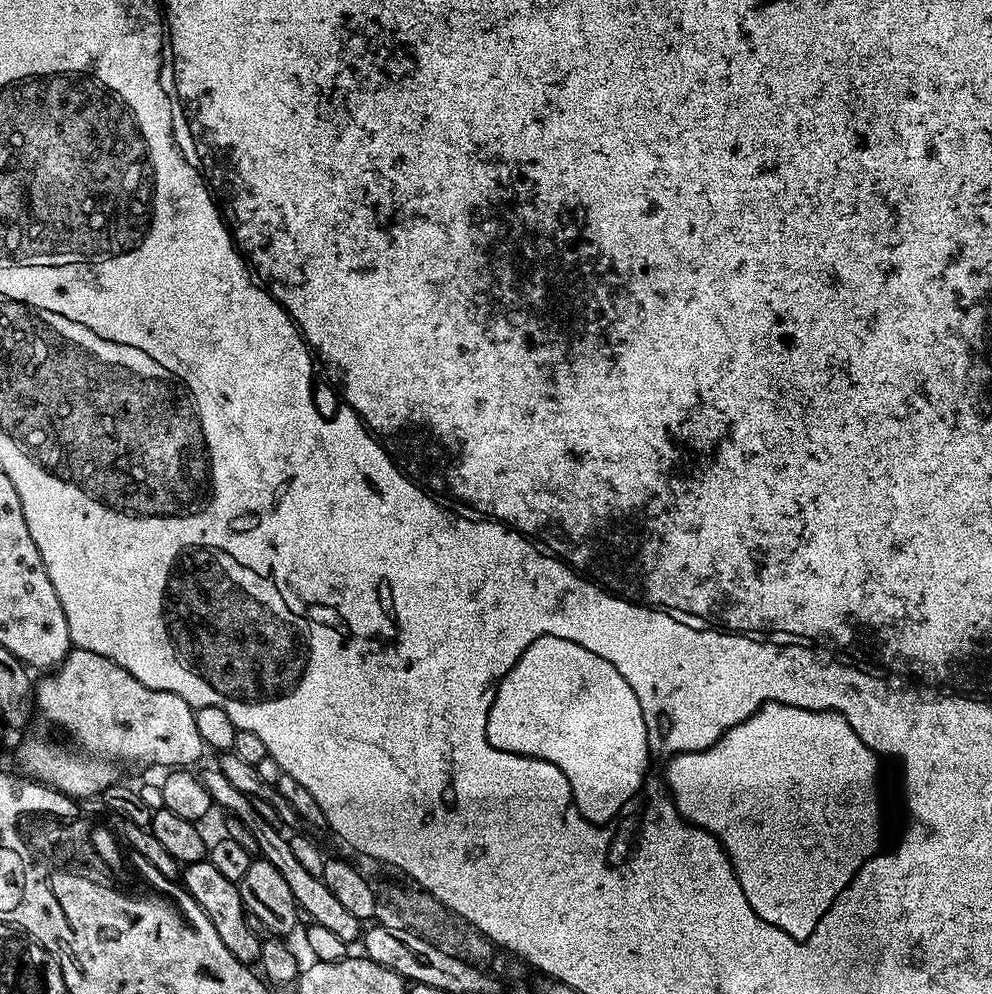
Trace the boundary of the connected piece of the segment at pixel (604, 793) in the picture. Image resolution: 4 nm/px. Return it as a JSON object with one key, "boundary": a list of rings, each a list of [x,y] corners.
{"boundary":[[[543,636],[530,642],[530,646],[524,651],[522,658],[518,658],[518,662],[500,679],[499,684],[495,685],[495,690],[496,697],[490,706],[490,714],[486,722],[486,734],[490,746],[503,752],[538,758],[542,762],[550,762],[554,766],[558,766],[558,770],[562,770],[562,774],[566,774],[566,782],[570,782],[576,809],[592,824],[604,826],[612,822],[608,820],[614,819],[635,798],[636,791],[644,784],[644,771],[648,768],[648,756],[650,757],[646,722],[642,718],[642,706],[638,706],[638,698],[634,694],[630,682],[626,682],[626,678],[622,678],[622,674],[618,674],[618,670],[614,666],[610,666],[610,662],[606,662],[606,658],[598,658],[598,654],[586,650],[586,646],[578,646],[578,642],[570,642],[566,638]]]}

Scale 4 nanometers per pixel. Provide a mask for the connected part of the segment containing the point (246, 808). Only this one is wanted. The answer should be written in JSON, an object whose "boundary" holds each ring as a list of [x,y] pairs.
{"boundary":[[[211,766],[199,773],[199,778],[204,783],[204,789],[206,794],[210,794],[213,805],[217,809],[225,808],[225,813],[228,816],[233,816],[236,819],[240,819],[252,834],[258,846],[258,852],[263,859],[270,862],[270,866],[276,867],[278,874],[282,874],[283,880],[290,886],[290,894],[294,894],[296,899],[296,907],[301,913],[304,912],[309,917],[307,918],[311,923],[318,926],[326,926],[326,930],[332,931],[337,938],[342,938],[342,942],[346,945],[355,945],[354,942],[358,940],[358,937],[362,932],[361,921],[354,918],[354,914],[349,914],[347,910],[338,903],[338,898],[334,898],[334,894],[330,894],[330,890],[326,890],[323,879],[321,877],[315,877],[309,873],[298,862],[297,858],[294,858],[294,853],[291,849],[291,842],[289,837],[285,835],[279,827],[271,825],[270,822],[266,822],[266,818],[259,813],[257,808],[257,801],[252,798],[251,795],[241,792],[237,789],[226,775],[217,766]]]}

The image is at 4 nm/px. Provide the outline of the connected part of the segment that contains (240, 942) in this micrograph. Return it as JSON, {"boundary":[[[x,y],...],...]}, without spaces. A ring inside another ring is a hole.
{"boundary":[[[208,858],[183,865],[182,872],[184,872],[182,887],[190,893],[194,902],[198,902],[198,906],[202,906],[206,918],[210,918],[210,926],[218,930],[218,938],[222,938],[222,946],[226,946],[226,950],[230,950],[230,954],[234,954],[238,962],[249,966],[255,965],[260,959],[262,940],[261,937],[256,937],[257,929],[250,923],[238,885],[230,882],[230,878],[224,877],[218,871],[218,866],[214,866]]]}

